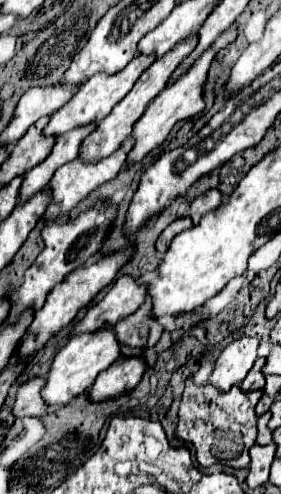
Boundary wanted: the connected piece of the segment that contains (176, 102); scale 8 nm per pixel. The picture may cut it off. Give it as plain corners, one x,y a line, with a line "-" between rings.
233,23
225,33
219,35
219,39
189,67
189,71
185,75
181,75
179,79
175,79
175,83
167,85
147,107
147,111
143,113
143,117
135,123
133,127
133,139
135,139
135,147
131,149
129,157
127,157
127,165
131,163
137,163
141,161
149,151
153,151
157,145
161,145
167,135
171,133
173,125
181,119
191,119
195,115
199,115
203,109
205,109
205,101
203,101
203,87
207,83
207,75
209,75
209,67
211,67
211,61
213,57
225,49
229,43
233,43
237,39
237,23

